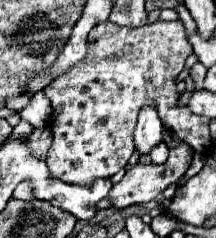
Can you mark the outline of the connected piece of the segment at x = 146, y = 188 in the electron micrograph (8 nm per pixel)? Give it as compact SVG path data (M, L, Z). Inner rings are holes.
M184 142L170 148L170 158L166 164L136 164L126 176L112 186L110 198L114 208L126 208L132 204L144 204L154 200L170 184L176 184L192 162L192 148Z

